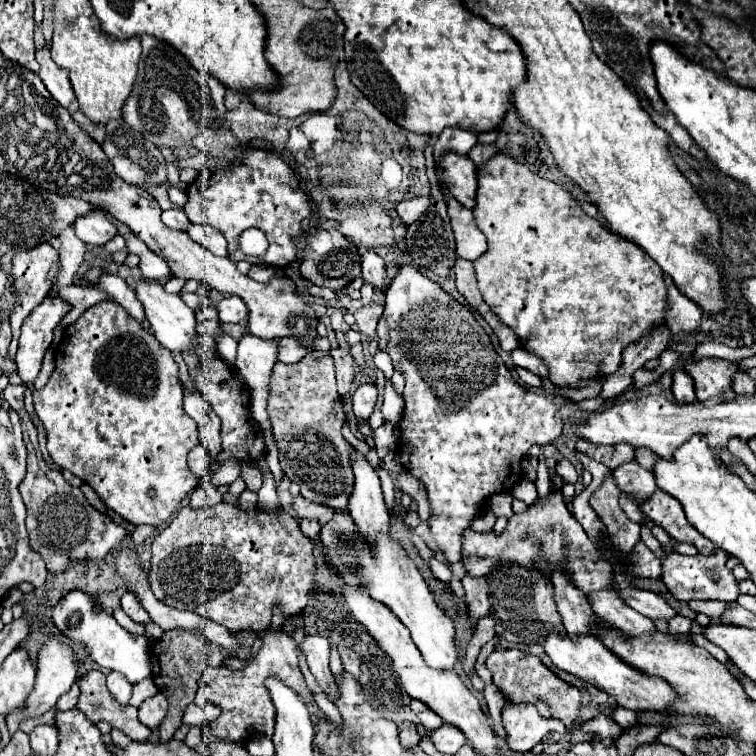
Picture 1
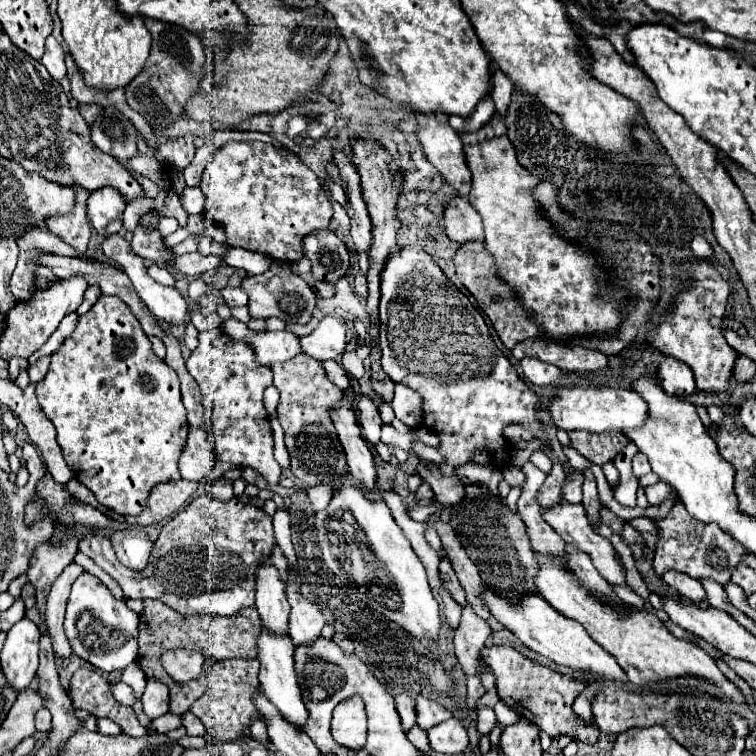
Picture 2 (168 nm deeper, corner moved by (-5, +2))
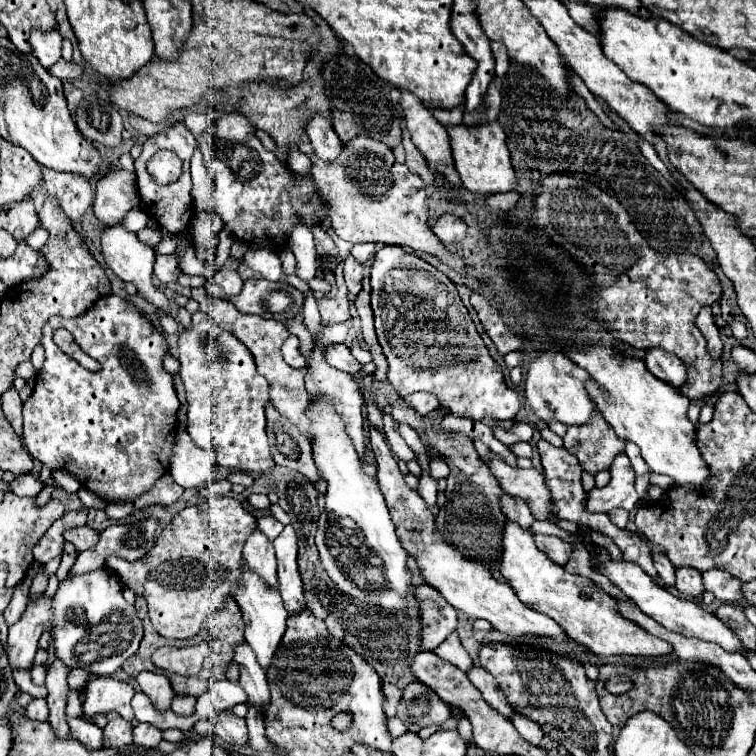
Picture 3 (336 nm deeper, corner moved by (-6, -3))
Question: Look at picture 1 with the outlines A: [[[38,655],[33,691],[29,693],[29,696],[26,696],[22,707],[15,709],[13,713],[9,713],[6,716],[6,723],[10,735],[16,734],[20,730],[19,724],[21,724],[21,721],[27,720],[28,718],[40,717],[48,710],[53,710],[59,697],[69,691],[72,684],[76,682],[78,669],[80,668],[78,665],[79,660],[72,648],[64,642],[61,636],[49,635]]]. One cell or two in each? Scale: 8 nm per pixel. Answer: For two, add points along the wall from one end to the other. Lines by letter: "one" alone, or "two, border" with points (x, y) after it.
A: one

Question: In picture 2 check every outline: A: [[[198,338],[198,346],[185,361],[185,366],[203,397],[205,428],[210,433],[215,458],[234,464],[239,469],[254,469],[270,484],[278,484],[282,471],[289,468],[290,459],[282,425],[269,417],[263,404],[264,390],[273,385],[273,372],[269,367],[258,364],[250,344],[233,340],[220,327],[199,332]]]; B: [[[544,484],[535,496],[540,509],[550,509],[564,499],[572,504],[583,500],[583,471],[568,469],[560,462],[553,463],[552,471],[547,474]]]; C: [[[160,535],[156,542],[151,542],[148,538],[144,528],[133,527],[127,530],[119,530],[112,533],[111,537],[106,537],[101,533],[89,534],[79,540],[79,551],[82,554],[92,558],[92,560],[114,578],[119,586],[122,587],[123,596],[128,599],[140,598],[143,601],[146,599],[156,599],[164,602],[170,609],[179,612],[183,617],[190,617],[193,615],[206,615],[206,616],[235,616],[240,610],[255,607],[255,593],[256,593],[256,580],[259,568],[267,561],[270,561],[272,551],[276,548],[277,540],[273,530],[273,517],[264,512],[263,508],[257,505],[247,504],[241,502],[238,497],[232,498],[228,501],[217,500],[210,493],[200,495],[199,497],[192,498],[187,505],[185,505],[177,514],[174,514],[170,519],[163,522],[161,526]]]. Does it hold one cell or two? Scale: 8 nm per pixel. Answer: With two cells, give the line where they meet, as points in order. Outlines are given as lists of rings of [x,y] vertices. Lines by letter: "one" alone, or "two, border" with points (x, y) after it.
A: two, border (271, 419), (269, 423), (273, 441), (272, 455), (282, 470)
B: two, border (568, 469), (561, 487), (564, 498)
C: two, border (109, 538), (116, 557), (132, 570), (141, 570), (145, 566), (153, 543)

